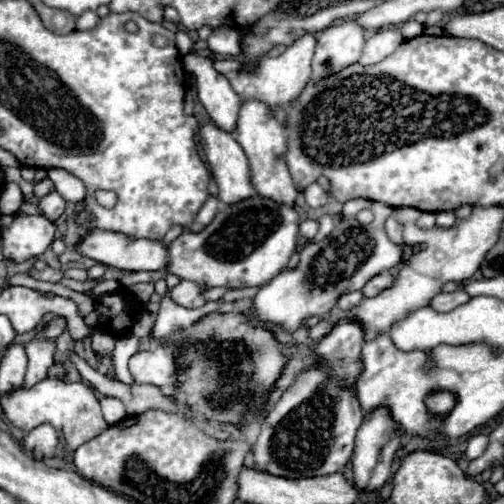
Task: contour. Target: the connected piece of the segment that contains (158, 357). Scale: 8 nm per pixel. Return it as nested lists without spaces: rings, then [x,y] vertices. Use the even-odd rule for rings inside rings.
[[[156,345],[150,351],[132,355],[130,373],[136,383],[152,383],[156,387],[176,385],[174,377],[174,349]]]

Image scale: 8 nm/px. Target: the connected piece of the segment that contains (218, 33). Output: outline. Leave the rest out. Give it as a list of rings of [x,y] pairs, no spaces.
[[[218,27],[210,33],[208,37],[208,49],[216,55],[224,55],[224,57],[236,57],[244,51],[242,45],[242,35],[238,33],[238,29],[234,27]]]

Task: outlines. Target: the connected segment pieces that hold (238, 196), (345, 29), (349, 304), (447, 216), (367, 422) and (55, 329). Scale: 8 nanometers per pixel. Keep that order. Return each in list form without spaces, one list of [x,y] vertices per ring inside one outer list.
[[[208,119],[204,125],[200,125],[200,143],[208,161],[208,167],[212,171],[212,177],[216,179],[218,185],[218,199],[232,205],[234,201],[242,201],[242,197],[254,197],[254,189],[250,185],[250,169],[248,169],[248,159],[234,139],[232,133],[216,127],[212,119]]]
[[[344,19],[318,33],[318,45],[312,61],[312,79],[326,77],[326,73],[338,73],[346,65],[360,59],[366,31],[356,19]]]
[[[352,291],[352,293],[344,293],[340,299],[338,299],[338,303],[336,303],[336,307],[338,309],[342,309],[342,311],[348,311],[348,309],[352,309],[352,307],[356,307],[360,301],[364,299],[364,295],[360,293],[360,291]]]
[[[442,211],[436,215],[436,225],[442,229],[450,229],[456,225],[456,213],[454,211]]]
[[[376,407],[364,413],[364,421],[356,433],[356,447],[352,455],[352,471],[354,471],[354,487],[360,491],[376,491],[392,477],[392,461],[400,447],[400,431],[398,423],[392,419],[388,407]]]
[[[54,317],[48,321],[28,343],[26,343],[26,353],[28,353],[28,371],[26,371],[26,381],[24,387],[36,385],[38,381],[46,379],[48,367],[54,363],[54,353],[56,353],[56,341],[66,329],[66,319],[64,317]]]

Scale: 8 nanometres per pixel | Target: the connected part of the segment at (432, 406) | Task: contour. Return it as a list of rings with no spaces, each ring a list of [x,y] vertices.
[[[436,389],[436,391],[428,393],[428,397],[426,397],[428,413],[434,417],[440,417],[440,419],[448,417],[450,411],[454,409],[454,405],[456,405],[456,395],[446,389]]]

